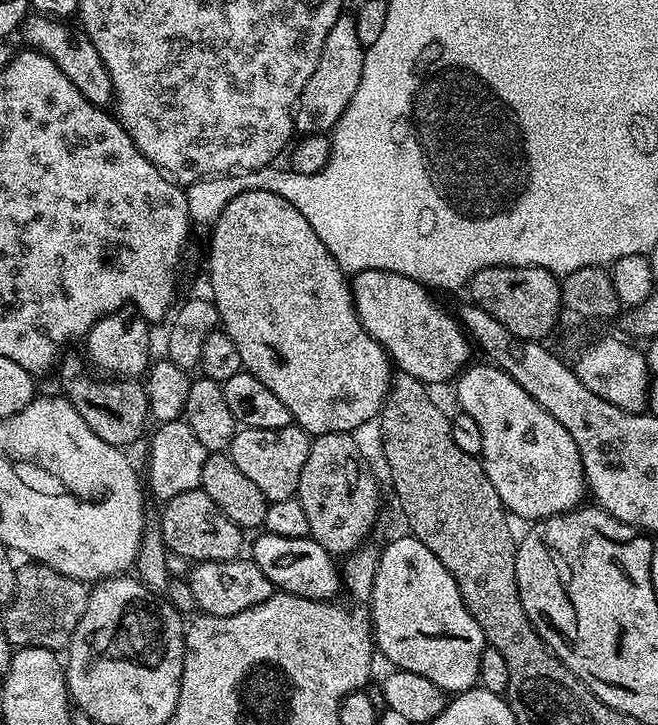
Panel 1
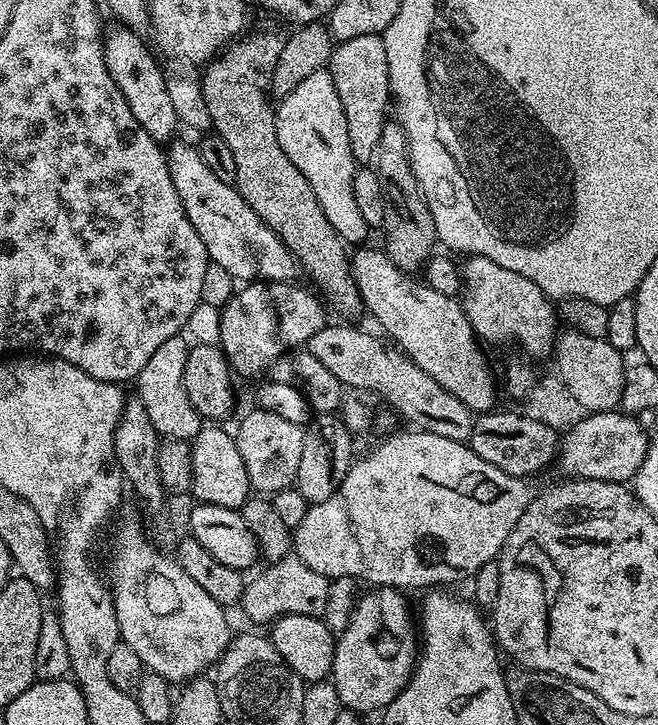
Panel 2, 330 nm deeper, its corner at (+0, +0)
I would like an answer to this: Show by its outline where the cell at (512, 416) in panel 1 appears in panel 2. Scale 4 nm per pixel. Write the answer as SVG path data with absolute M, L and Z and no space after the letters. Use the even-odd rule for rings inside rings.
M357 247L350 256L352 277L362 294L367 315L369 317L372 315L384 327L383 335L395 347L412 359L419 368L426 370L426 374L430 374L430 378L434 378L434 382L438 382L442 390L454 394L454 398L458 398L458 402L462 402L473 414L493 411L497 407L496 376L492 373L483 350L480 349L481 341L466 318L463 303L457 297L438 294L438 290L421 282L415 275L403 272L401 268L394 266L388 253L379 247L376 247L377 249L368 247Z

